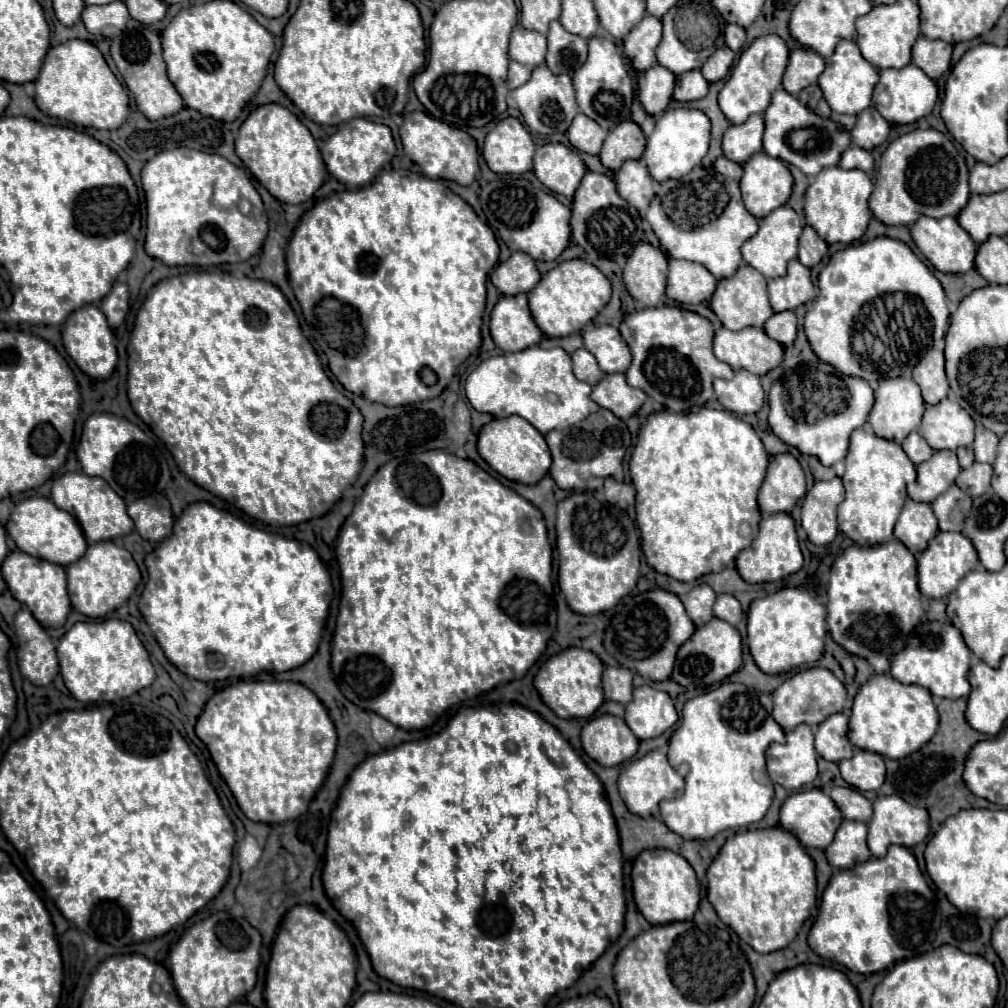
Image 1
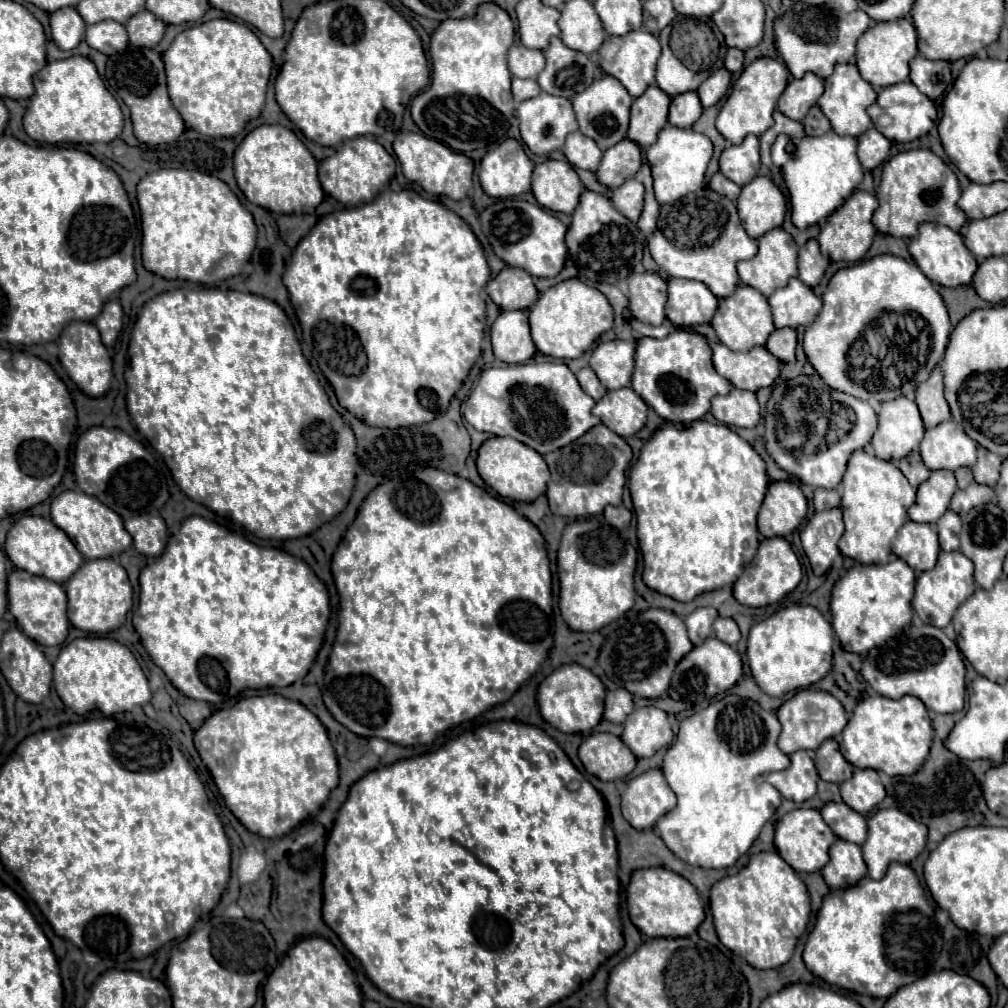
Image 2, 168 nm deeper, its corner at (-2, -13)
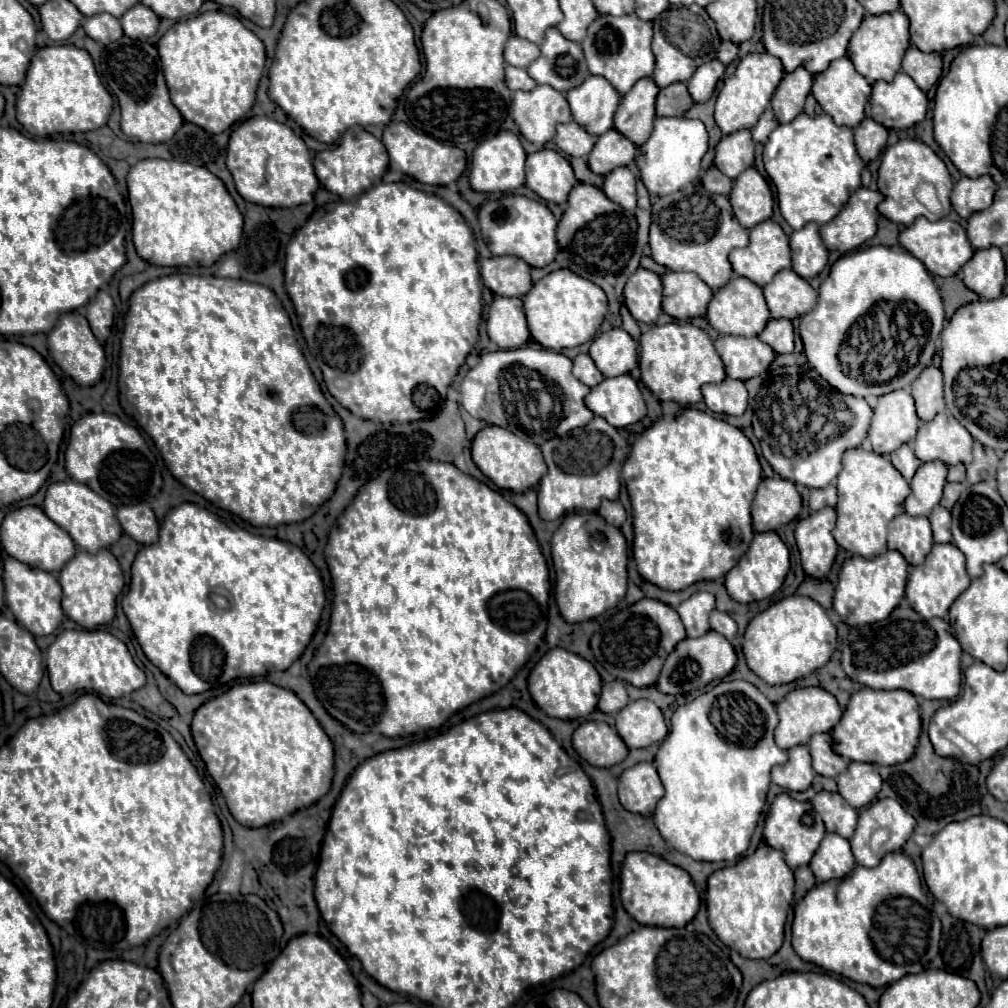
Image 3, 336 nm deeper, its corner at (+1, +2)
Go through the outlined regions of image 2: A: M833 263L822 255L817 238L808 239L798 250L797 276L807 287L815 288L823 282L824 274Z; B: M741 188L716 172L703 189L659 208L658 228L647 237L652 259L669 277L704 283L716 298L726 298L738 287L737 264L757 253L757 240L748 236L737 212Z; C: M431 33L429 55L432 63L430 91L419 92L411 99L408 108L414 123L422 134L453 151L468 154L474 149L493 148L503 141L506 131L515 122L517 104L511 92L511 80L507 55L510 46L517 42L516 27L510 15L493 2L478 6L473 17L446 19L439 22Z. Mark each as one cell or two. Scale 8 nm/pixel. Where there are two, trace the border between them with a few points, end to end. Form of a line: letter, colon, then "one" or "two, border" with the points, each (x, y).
A: one
B: two, border (706, 185), (718, 194), (736, 202)
C: one

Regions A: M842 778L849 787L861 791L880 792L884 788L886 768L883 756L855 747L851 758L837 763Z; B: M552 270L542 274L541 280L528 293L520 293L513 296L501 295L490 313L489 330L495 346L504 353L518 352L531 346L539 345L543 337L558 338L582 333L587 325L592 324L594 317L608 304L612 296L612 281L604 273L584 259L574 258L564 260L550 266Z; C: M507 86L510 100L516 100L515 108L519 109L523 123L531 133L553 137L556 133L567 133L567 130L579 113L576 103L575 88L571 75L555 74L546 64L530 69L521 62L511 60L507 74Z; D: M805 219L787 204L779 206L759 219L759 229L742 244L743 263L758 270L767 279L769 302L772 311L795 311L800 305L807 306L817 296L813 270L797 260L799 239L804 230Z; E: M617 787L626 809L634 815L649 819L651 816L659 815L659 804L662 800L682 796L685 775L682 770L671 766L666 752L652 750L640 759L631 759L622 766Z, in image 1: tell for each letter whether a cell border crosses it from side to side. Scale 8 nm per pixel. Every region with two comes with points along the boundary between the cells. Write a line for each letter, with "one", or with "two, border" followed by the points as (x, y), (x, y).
A: one
B: two, border (527, 293), (528, 307), (533, 320), (545, 336)
C: two, border (531, 69), (529, 78), (510, 92)
D: two, border (796, 259), (793, 258), (786, 265), (784, 274), (767, 279)
E: one

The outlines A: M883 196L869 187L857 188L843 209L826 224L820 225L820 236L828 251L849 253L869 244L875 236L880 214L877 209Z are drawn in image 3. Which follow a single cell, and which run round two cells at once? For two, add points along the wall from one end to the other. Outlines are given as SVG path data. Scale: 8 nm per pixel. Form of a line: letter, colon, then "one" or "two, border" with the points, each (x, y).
A: one

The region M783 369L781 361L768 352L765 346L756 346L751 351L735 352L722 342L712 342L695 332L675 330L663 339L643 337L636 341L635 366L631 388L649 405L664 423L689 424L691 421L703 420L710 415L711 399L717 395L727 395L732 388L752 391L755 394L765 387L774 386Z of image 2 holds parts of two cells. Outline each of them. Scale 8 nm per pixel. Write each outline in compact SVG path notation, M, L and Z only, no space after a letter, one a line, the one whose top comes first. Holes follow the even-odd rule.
M678 329L663 339L640 338L636 341L631 388L664 423L689 424L691 421L706 419L710 415L711 399L717 395L727 395L733 388L728 379L716 372L712 355L709 341L695 332Z
M712 342L712 362L716 372L728 379L733 386L755 394L765 387L774 386L783 369L781 361L768 352L765 346L751 351L735 352L722 342Z

